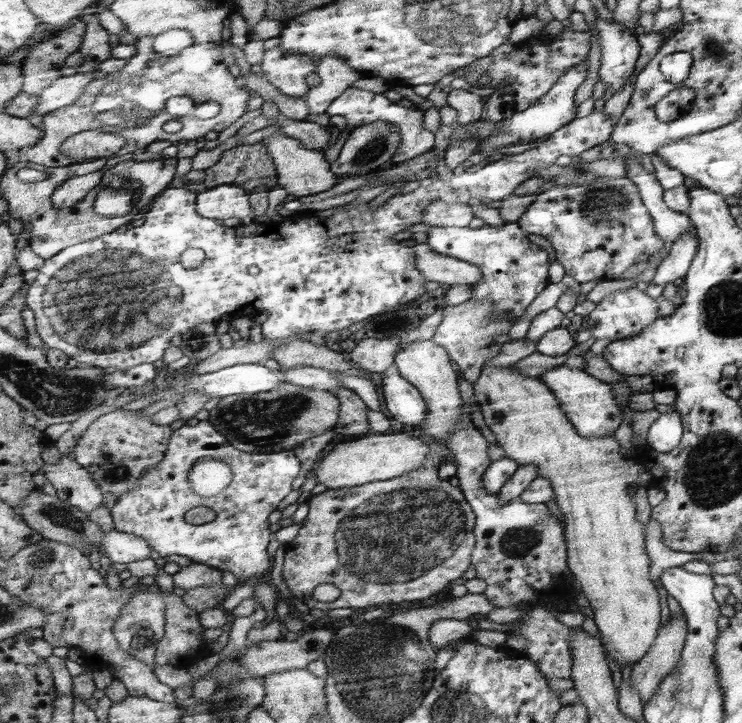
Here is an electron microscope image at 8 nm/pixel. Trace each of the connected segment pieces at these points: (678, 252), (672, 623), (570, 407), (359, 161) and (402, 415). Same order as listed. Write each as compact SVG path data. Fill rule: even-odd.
M690 233L678 237L672 244L668 244L667 255L657 266L656 274L645 291L647 295L658 298L663 294L664 286L668 282L672 284L676 279L686 277L692 259L696 256L698 245L697 236Z
M672 615L668 624L659 632L651 651L634 666L630 686L638 692L642 705L652 700L662 679L678 666L686 636L687 622Z
M562 364L545 370L538 378L548 384L557 399L560 400L568 420L571 420L571 424L575 426L580 436L612 437L623 422L624 414L619 407L619 402L615 399L611 386L606 381L592 376L591 373Z
M374 121L370 124L363 124L349 132L348 139L335 162L330 164L332 173L341 180L360 177L366 174L374 174L384 167L390 165L390 160L400 147L399 130L396 130L394 123L386 121Z
M398 372L388 373L382 384L388 414L402 425L420 426L427 415L427 406L420 391Z

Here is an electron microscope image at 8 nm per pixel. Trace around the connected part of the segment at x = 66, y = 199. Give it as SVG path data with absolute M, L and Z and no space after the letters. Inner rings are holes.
M98 170L86 176L74 176L66 180L51 195L54 209L68 209L80 203L90 193L90 190L100 185L103 175L104 171Z

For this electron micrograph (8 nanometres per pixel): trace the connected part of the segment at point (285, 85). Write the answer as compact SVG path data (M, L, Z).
M278 45L265 50L261 67L278 90L292 98L304 98L310 90L305 78L315 72L315 61L310 55L285 51Z

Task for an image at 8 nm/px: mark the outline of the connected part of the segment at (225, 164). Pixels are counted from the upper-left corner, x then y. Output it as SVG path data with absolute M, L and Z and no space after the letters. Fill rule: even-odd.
M260 141L252 146L237 146L222 154L216 165L205 172L202 184L206 189L232 185L246 190L248 194L256 188L274 189L279 174L274 159L268 155L268 147Z

